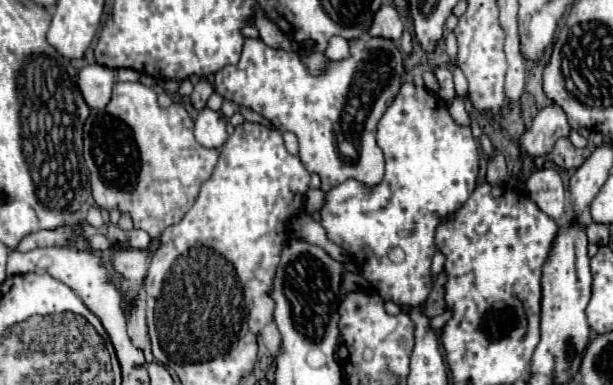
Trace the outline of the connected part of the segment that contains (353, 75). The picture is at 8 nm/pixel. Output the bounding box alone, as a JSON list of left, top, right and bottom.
[215,37,405,191]

